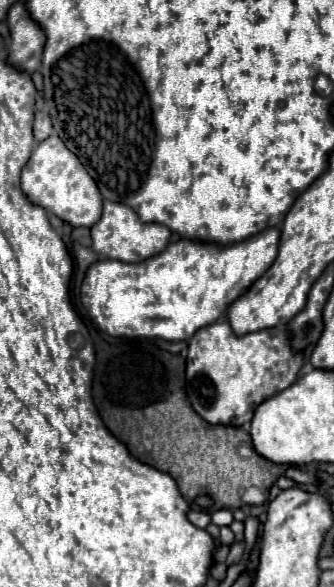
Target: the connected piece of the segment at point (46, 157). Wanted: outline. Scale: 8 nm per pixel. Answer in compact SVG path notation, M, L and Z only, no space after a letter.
M56 134L42 140L32 152L28 164L22 170L22 190L30 202L50 210L73 228L90 228L102 216L102 196L96 182L84 170L80 160L70 150L66 150Z

